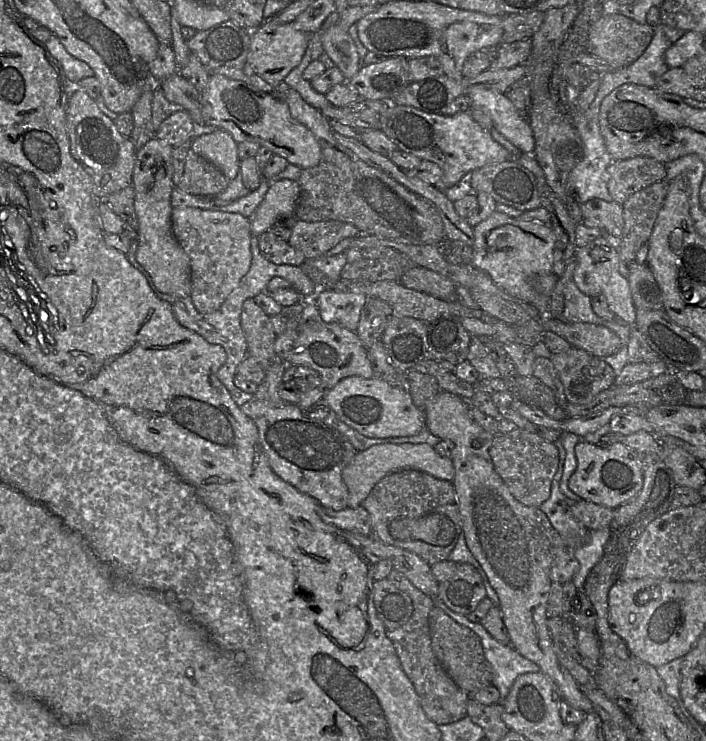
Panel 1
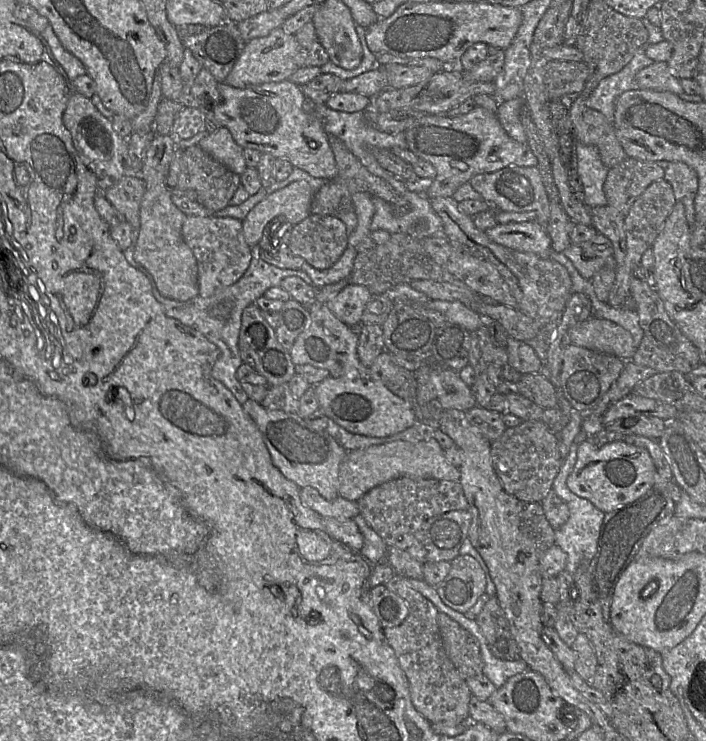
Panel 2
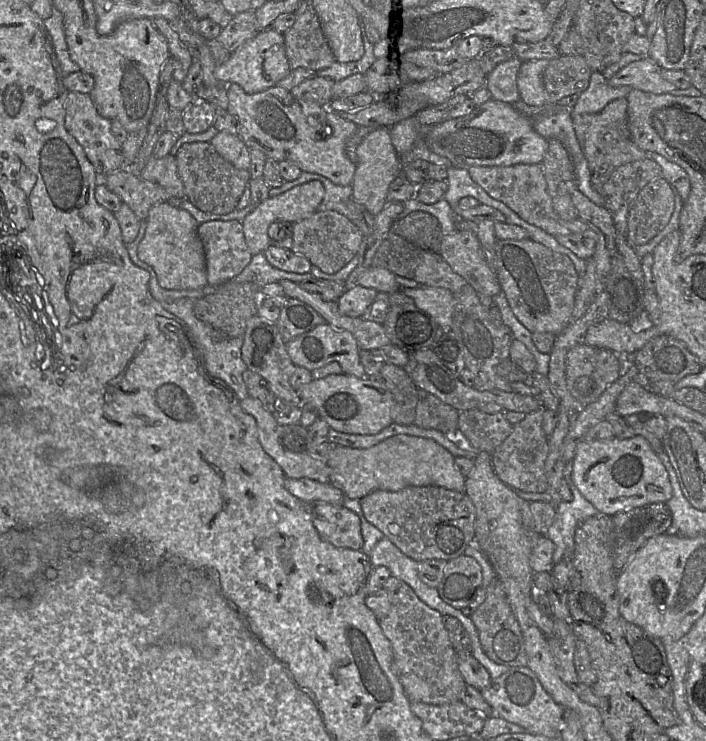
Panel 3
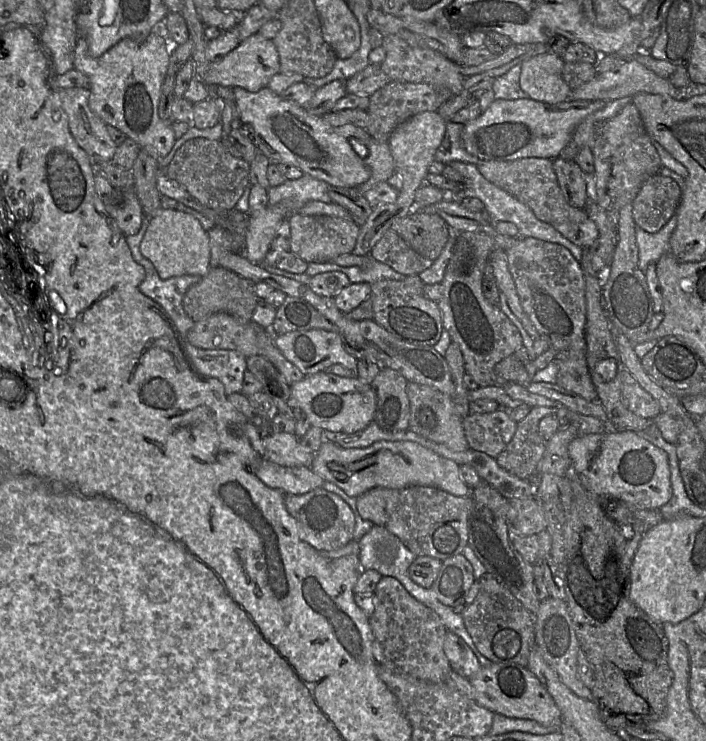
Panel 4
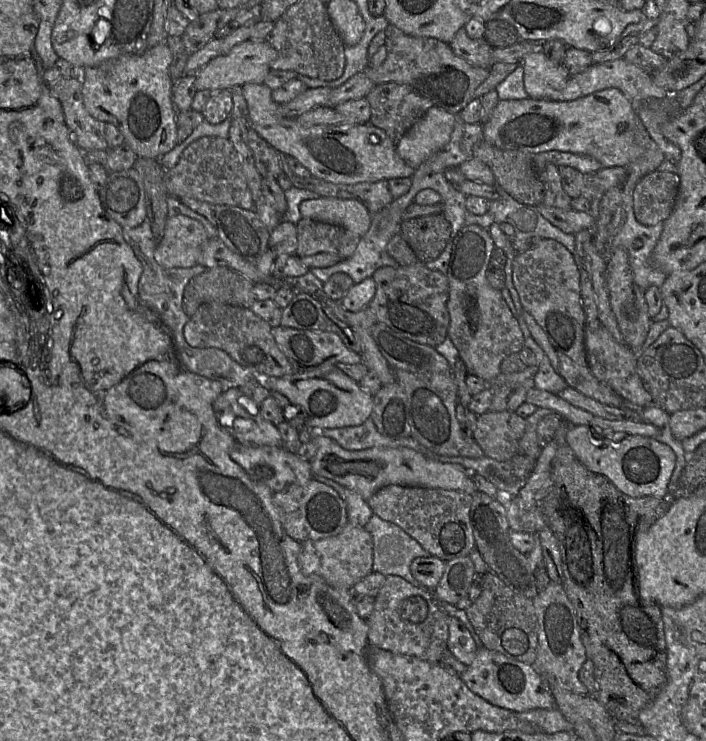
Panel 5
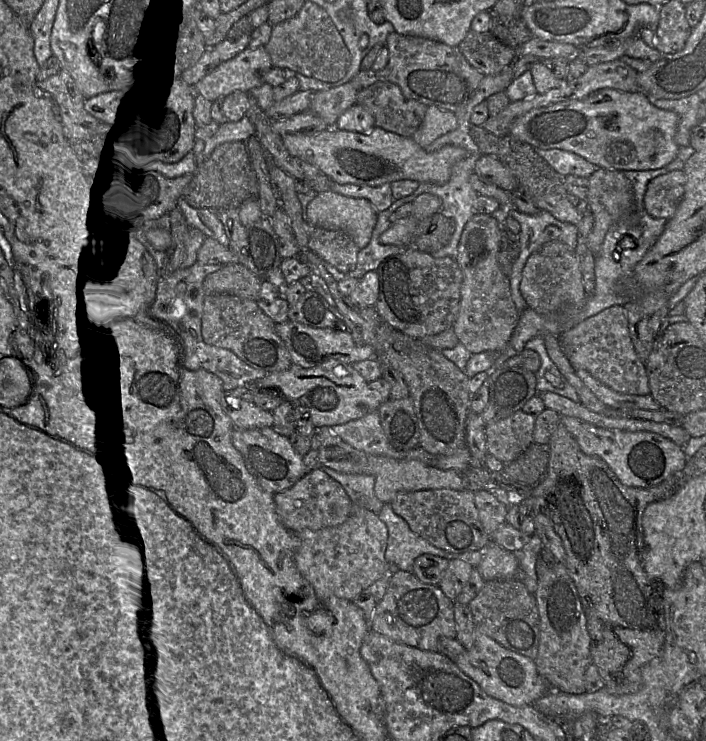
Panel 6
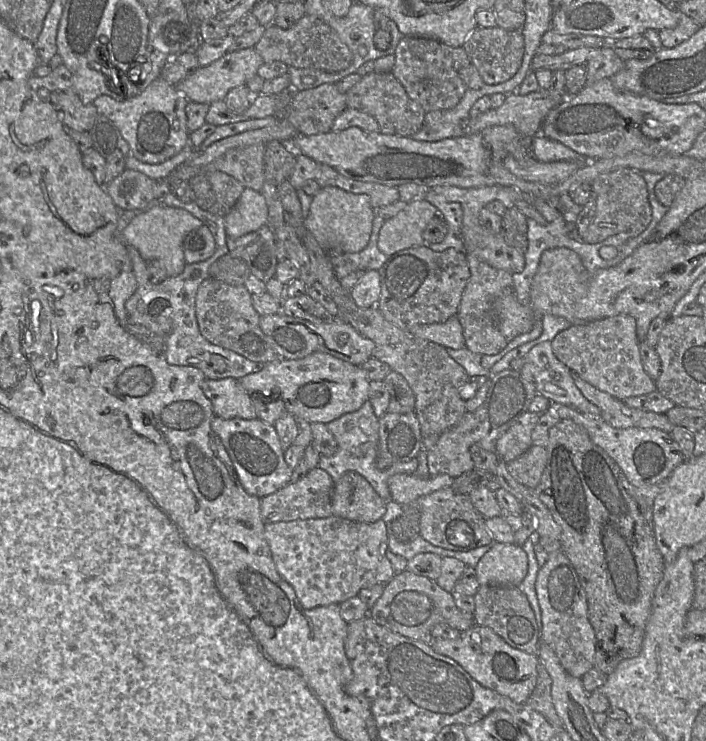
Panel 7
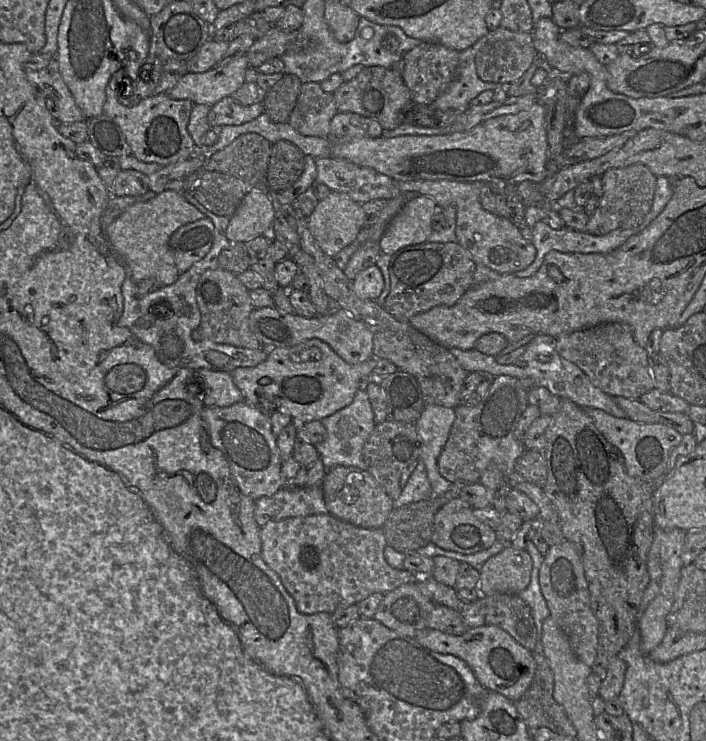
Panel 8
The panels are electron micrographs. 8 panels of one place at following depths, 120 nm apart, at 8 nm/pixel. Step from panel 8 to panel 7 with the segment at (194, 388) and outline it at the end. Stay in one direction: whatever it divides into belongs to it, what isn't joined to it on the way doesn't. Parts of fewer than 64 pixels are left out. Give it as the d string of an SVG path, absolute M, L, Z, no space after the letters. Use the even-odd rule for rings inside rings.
M206 378L202 383L202 389L212 403L215 416L222 419L251 420L258 418L250 397L251 394L243 388L240 380Z

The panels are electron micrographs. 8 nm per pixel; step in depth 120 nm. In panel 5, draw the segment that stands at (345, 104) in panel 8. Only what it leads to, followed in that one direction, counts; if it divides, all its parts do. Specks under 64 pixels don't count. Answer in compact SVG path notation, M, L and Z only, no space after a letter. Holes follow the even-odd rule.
M395 82L375 85L365 98L371 110L369 123L385 131L394 144L434 106L409 86Z

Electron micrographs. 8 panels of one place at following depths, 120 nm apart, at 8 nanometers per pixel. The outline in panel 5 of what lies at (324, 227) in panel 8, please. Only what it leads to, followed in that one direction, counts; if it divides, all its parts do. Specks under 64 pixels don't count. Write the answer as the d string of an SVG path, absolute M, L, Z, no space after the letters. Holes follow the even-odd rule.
M320 196L302 201L299 210L302 218L341 226L361 238L367 233L372 222L372 214L357 199Z

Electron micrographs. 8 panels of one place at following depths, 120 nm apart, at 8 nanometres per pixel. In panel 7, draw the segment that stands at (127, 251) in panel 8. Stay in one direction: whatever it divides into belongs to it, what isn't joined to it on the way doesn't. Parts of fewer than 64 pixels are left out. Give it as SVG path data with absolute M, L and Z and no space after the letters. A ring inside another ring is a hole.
M150 202L146 212L134 217L120 232L120 241L133 246L145 260L159 260L164 264L167 277L181 274L186 265L183 253L183 241L192 230L203 223L190 212L168 207L160 202Z

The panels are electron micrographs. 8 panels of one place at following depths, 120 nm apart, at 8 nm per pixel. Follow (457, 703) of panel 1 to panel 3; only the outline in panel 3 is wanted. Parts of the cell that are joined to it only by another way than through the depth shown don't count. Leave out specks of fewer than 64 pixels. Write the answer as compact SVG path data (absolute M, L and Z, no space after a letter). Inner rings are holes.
M393 576L383 585L391 607L386 617L379 621L380 628L393 649L393 671L403 686L408 699L430 705L445 705L461 700L466 683L458 669L458 656L444 627L442 615L422 602L411 587Z

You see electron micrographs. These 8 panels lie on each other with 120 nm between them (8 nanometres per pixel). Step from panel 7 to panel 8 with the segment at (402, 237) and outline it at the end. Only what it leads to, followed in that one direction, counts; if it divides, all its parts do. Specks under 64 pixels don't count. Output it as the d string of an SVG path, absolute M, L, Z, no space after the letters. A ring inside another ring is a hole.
M430 197L409 199L381 237L382 254L392 256L402 248L428 241L433 232L431 221L438 208Z

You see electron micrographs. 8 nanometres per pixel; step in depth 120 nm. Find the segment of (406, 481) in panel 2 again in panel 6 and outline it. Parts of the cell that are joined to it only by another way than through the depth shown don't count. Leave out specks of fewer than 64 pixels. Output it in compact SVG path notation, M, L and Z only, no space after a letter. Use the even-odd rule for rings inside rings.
M420 490L398 494L390 506L416 535L436 548L452 554L484 551L492 541L480 522L474 494L469 490Z

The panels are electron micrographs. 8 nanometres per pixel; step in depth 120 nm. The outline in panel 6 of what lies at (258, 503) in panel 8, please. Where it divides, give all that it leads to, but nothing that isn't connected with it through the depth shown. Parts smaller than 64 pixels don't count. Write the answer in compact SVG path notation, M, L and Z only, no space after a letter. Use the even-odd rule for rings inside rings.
M318 467L305 472L283 491L273 494L280 525L290 531L320 530L342 524L352 513L352 502L343 487Z

